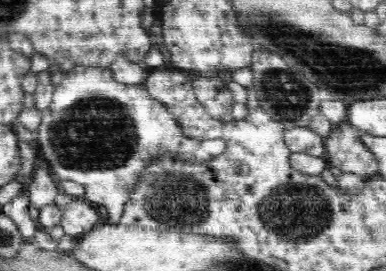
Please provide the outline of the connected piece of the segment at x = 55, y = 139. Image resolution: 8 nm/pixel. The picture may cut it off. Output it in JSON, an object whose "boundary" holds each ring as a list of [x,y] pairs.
{"boundary":[[[75,66],[65,73],[54,88],[53,98],[37,130],[36,147],[41,161],[49,167],[58,180],[75,181],[85,187],[85,197],[92,205],[106,207],[108,217],[105,223],[119,223],[123,214],[130,189],[137,184],[139,173],[154,158],[176,155],[183,162],[200,165],[220,155],[226,149],[226,143],[220,139],[188,139],[182,134],[182,128],[176,124],[173,115],[163,103],[150,97],[143,84],[126,85],[113,78],[112,70],[102,67]]]}

